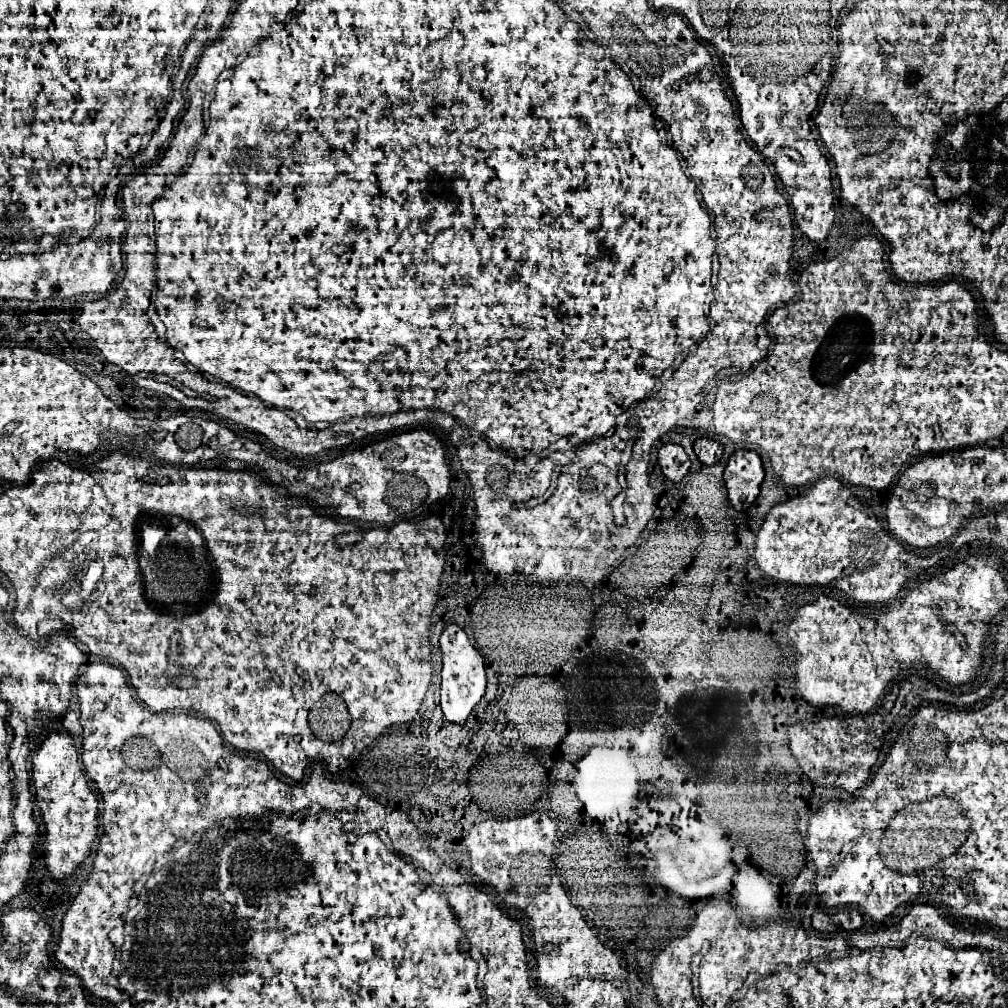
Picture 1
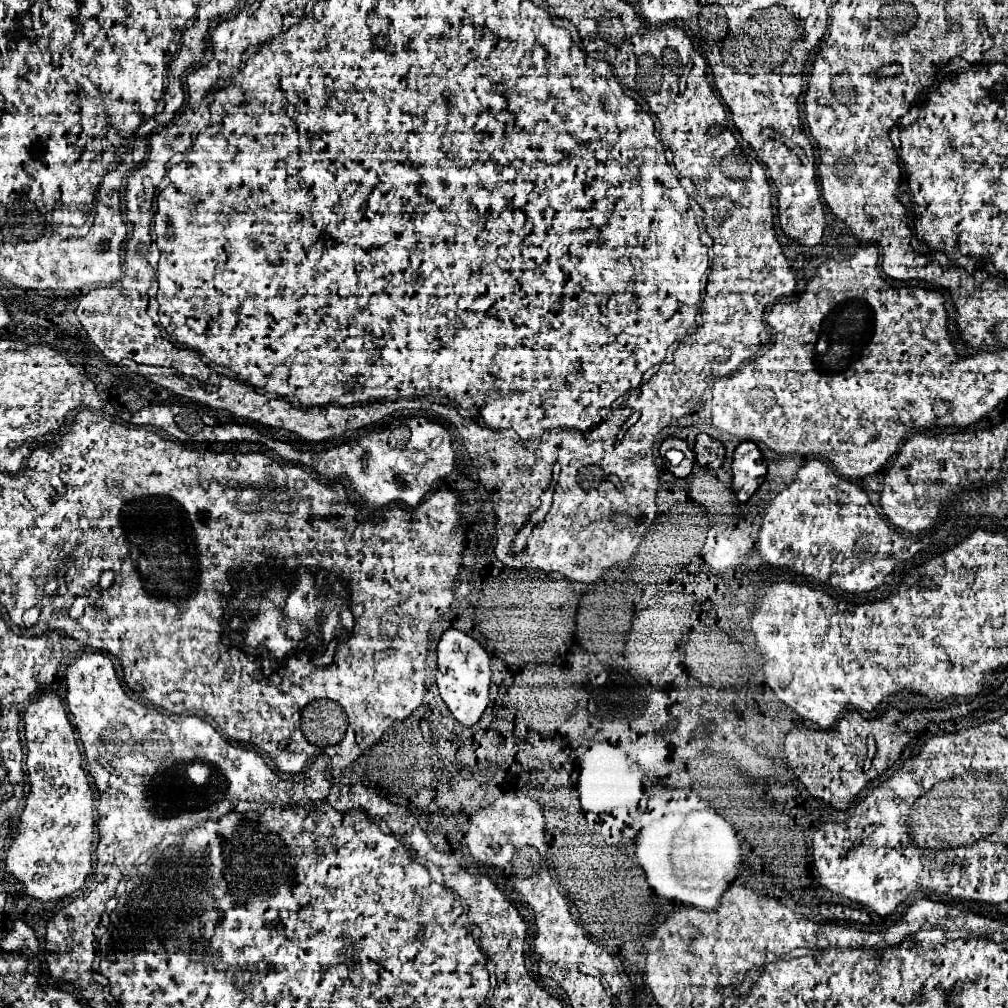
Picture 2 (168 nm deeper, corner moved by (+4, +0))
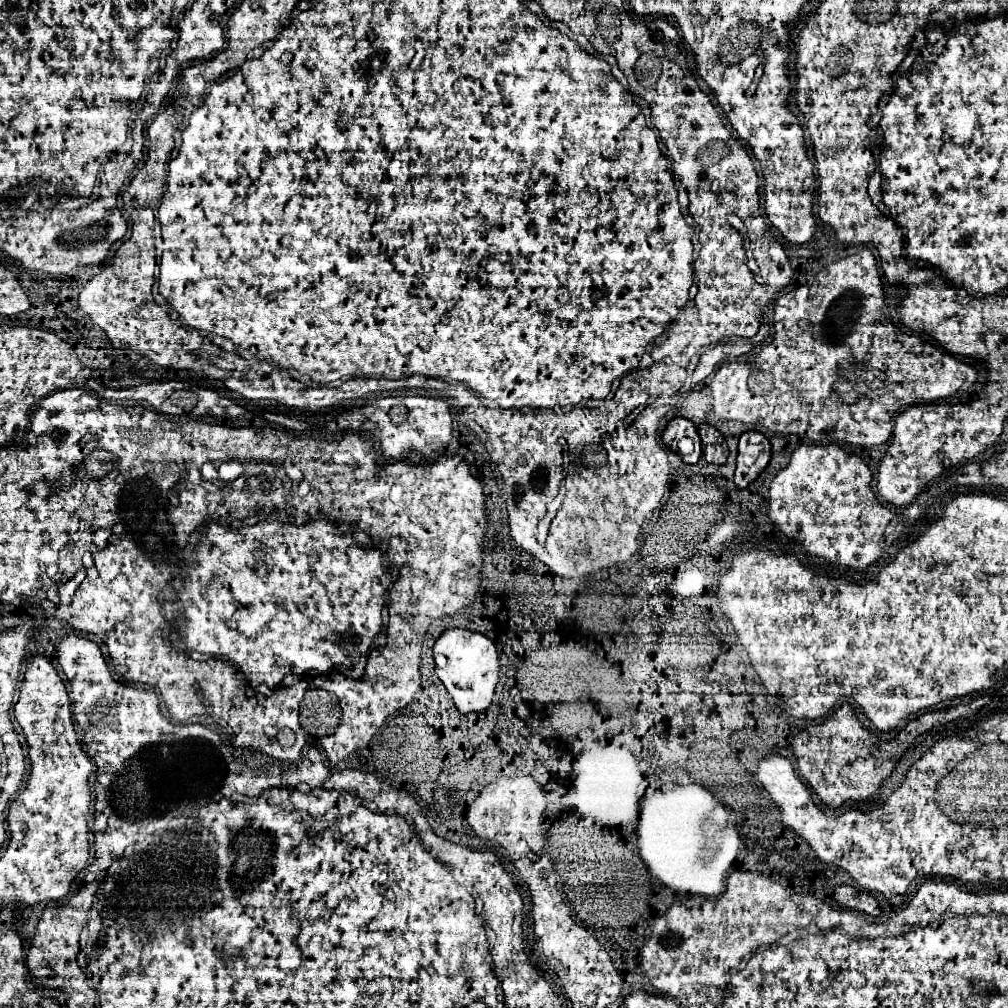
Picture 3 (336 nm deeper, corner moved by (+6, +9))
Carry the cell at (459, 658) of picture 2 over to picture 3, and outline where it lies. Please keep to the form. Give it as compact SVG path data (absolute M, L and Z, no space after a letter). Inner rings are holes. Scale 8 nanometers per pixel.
M447 629L435 641L433 653L437 675L451 693L457 709L461 713L485 711L493 701L495 685L499 681L499 655L495 643L489 637L473 633L469 629Z

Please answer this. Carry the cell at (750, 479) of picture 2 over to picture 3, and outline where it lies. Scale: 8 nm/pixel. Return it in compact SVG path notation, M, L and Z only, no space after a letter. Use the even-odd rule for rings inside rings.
M747 431L739 437L735 483L743 489L759 477L771 459L771 443L763 433Z

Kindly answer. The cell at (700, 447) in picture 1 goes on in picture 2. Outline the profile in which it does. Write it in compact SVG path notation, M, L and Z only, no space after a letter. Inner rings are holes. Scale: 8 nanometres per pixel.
M699 434L695 440L695 458L701 466L705 468L719 468L723 464L725 458L725 448L719 440L707 436L707 434Z

